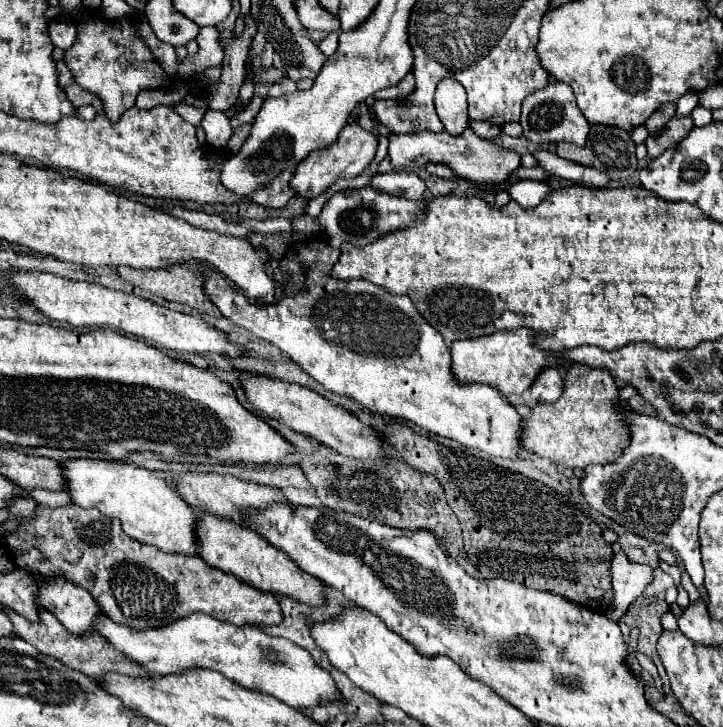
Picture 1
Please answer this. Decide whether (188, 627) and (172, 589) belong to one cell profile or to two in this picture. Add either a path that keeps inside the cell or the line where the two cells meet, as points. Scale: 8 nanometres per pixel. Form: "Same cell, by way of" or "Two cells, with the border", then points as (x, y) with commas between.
Two cells, with the border (146, 629), (169, 625), (178, 619), (187, 617), (193, 612), (207, 613), (218, 621), (228, 623)

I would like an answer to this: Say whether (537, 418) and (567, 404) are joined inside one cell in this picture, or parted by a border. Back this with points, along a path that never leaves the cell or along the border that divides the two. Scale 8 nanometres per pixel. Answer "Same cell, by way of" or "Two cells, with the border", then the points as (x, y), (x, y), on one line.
Same cell, by way of (564, 416)

